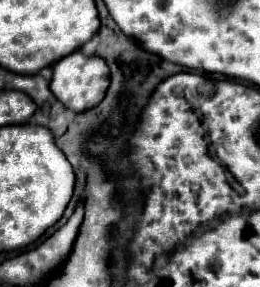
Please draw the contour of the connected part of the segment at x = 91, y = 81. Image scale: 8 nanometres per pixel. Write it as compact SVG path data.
M74 51L60 59L54 65L54 77L50 81L50 91L56 95L56 99L74 113L84 113L92 107L96 107L108 89L110 77L108 77L108 65L100 57L84 57L82 51Z

